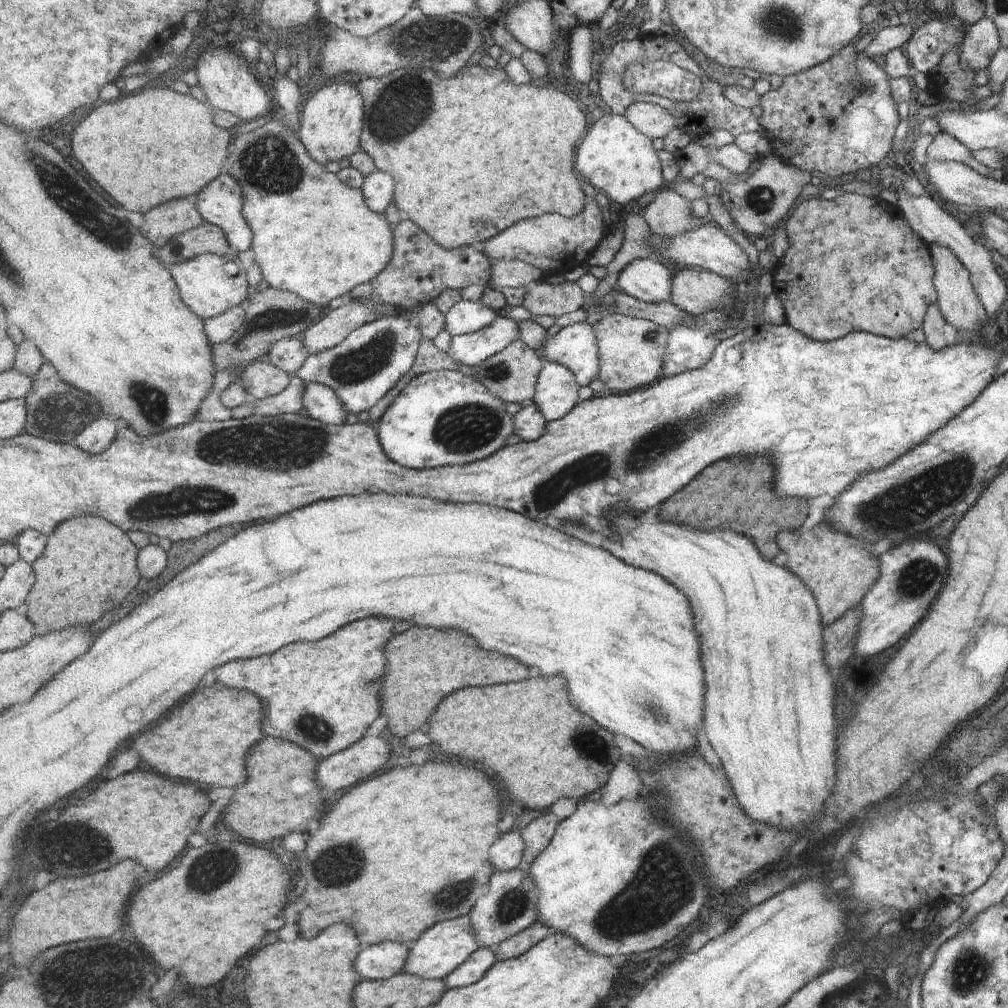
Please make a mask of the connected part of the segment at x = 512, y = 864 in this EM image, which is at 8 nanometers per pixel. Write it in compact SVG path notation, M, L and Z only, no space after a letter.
M523 830L511 831L500 836L489 854L497 871L507 872L525 865L525 848L527 844L523 840Z

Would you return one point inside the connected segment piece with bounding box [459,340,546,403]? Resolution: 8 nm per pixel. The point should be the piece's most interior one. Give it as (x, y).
(513, 374)

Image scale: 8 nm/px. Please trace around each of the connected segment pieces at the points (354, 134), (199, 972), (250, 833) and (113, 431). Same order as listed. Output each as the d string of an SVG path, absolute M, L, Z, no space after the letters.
M345 81L321 88L306 102L299 115L300 140L313 160L324 165L341 158L349 159L362 149L360 138L365 128L364 106L364 96L352 83Z
M237 840L207 844L203 848L189 848L179 866L143 886L133 896L127 918L137 940L141 940L145 948L149 948L149 954L157 960L159 966L163 966L165 970L179 970L183 984L199 988L211 986L221 982L235 962L261 946L261 940L267 934L265 922L269 918L281 916L281 910L287 902L289 884L291 876L287 868L277 856L263 848L259 850L257 846L249 846Z
M265 738L253 752L249 752L249 778L243 786L237 786L237 798L225 808L225 824L241 834L247 840L253 842L273 842L287 834L294 832L307 832L307 826L312 818L321 819L323 801L328 795L321 790L321 784L317 782L317 756L313 752L307 752L295 742L287 742L281 738Z
M103 417L89 425L74 444L89 454L103 454L117 438L117 424L114 418Z

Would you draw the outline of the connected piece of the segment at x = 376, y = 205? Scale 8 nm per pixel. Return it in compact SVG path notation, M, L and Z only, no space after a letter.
M379 169L365 177L361 189L365 195L365 202L369 208L373 209L373 212L386 214L387 208L393 202L393 196L395 196L395 184L391 174L381 172Z

